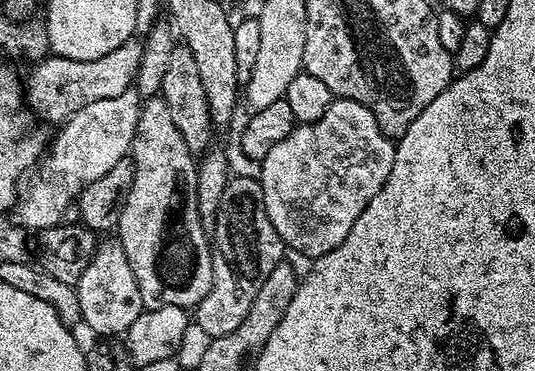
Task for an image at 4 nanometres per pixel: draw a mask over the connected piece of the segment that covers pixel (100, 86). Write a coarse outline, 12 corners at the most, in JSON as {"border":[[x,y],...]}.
{"border":[[143,45],[105,58],[54,54],[25,80],[25,104],[54,126],[136,83]]}

